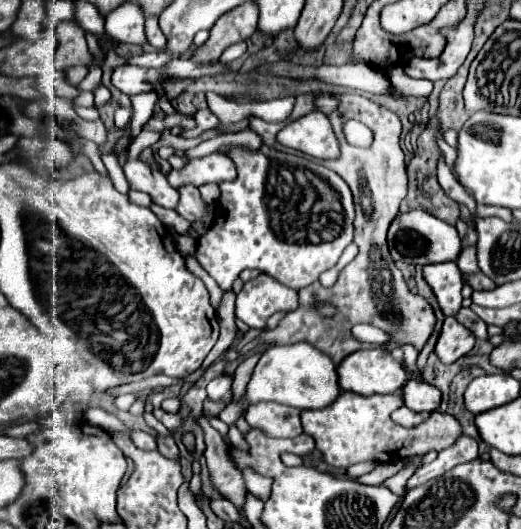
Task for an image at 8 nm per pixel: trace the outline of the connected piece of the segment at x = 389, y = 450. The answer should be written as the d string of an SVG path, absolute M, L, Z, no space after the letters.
M341 390L339 398L327 410L303 410L301 424L303 432L313 436L317 442L317 450L323 454L325 462L333 468L349 468L351 464L375 460L375 462L389 462L389 460L407 460L415 454L427 454L429 450L443 450L451 446L461 436L459 422L441 412L431 412L429 422L423 422L415 428L399 426L391 420L391 412L403 406L399 394L353 394Z

